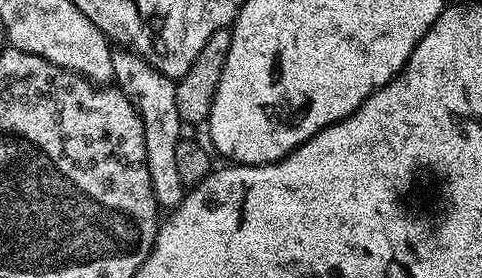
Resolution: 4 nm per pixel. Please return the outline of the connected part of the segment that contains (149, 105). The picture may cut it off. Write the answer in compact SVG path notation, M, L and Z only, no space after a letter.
M116 48L112 52L112 76L115 85L136 106L146 136L146 162L150 168L152 187L157 203L164 208L175 208L184 199L186 187L174 161L174 148L182 137L182 123L178 116L176 82L158 72L143 56L131 48Z

